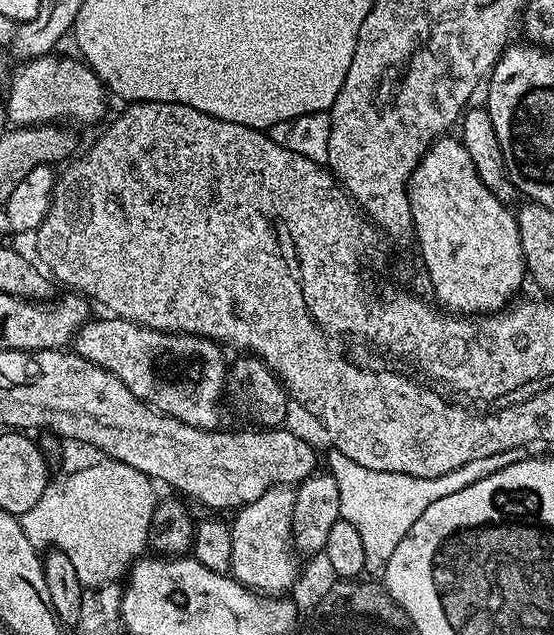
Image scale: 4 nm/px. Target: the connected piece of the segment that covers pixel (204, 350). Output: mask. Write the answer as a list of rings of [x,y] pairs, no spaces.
[[[103,317],[107,318],[88,320],[79,329],[73,339],[74,353],[117,376],[133,396],[159,413],[193,428],[220,429],[219,397],[224,397],[229,377],[229,362],[223,359],[225,350],[220,343],[196,334],[150,330],[127,318]]]

